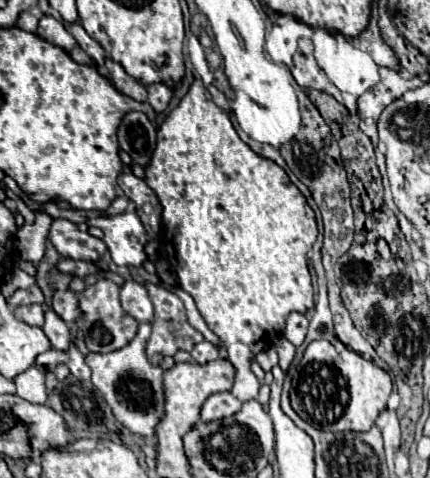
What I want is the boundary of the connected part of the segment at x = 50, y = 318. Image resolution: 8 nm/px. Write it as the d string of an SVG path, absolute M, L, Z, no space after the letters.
M48 309L44 313L44 325L42 331L46 333L46 337L50 339L54 349L66 351L70 347L70 327L66 321L62 321L52 309Z

